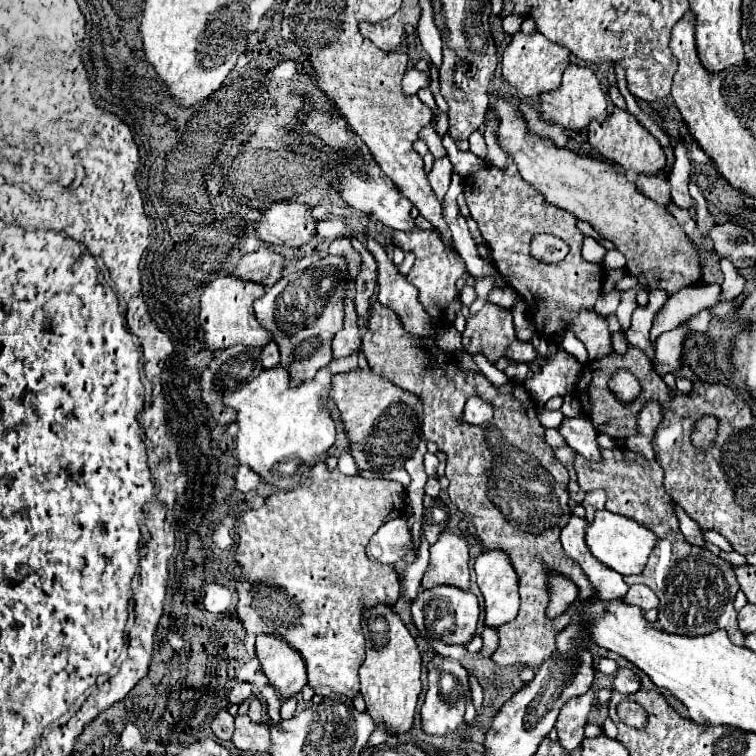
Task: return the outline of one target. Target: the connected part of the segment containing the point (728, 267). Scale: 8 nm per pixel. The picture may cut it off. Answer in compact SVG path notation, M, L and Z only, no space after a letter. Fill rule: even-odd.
M727 259L721 261L721 271L723 271L723 283L721 283L721 287L723 287L723 293L725 293L723 301L727 301L727 299L737 297L737 295L745 289L747 279L745 279L745 277L739 273L739 269L737 269L731 261L727 261Z

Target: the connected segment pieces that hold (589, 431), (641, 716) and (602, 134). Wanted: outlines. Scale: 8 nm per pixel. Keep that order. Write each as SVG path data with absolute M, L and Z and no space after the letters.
M581 415L581 417L575 417L575 419L565 419L559 433L565 437L569 447L573 447L579 455L589 459L591 463L603 461L601 449L599 449L599 443L597 443L597 431L591 425L589 417Z
M621 701L617 713L625 725L631 725L635 729L641 729L647 725L647 711L637 701Z
M615 107L613 113L607 115L607 119L603 123L593 121L589 125L589 143L595 147L595 151L599 151L603 157L619 163L625 171L631 169L635 173L653 175L665 167L665 151L663 151L661 143L627 109Z

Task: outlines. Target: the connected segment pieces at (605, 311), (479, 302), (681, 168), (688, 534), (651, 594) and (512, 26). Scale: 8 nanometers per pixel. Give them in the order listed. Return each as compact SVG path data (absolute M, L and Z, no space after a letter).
M615 289L615 291L599 297L599 303L595 303L595 311L597 311L599 315L607 317L607 315L615 313L615 307L619 307L619 303L621 303L621 291Z
M498 273L491 275L491 277L477 277L475 278L475 290L477 293L476 300L469 306L471 316L476 315L483 305L487 302L487 297L490 291L494 287L496 278L499 276Z
M677 143L673 147L675 151L675 163L669 175L671 183L671 199L677 203L681 209L689 209L693 205L693 199L689 195L689 181L691 181L691 159L685 143Z
M677 505L675 509L677 509L677 517L679 517L679 527L681 527L685 539L687 539L689 543L693 543L693 545L703 547L707 541L705 541L705 537L703 537L703 529L699 527L699 523L695 523L679 505Z
M631 585L625 603L627 605L637 605L645 613L649 609L657 609L659 599L657 599L655 591L651 591L651 587L647 587L647 585Z
M507 15L505 19L503 19L503 29L505 29L505 33L509 33L509 35L513 35L513 33L517 33L519 31L519 27L521 27L521 23L523 23L523 15Z

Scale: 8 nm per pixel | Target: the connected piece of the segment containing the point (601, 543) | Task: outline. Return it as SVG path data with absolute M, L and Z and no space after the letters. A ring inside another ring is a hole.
M603 509L603 511L597 511L595 519L587 527L585 541L587 541L587 547L591 549L591 553L601 563L619 571L621 575L635 575L645 569L645 563L657 545L657 535L651 529L647 529L645 525L637 523L635 519L629 519L629 517Z

